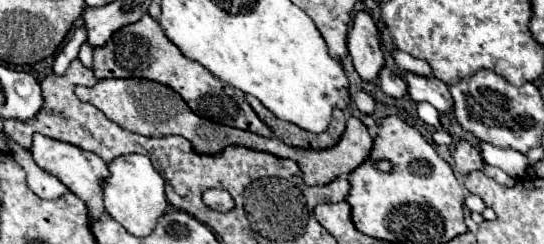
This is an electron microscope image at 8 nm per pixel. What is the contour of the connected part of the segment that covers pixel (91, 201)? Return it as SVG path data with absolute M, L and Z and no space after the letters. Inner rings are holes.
M41 134L33 136L33 146L31 146L31 154L33 160L47 172L55 174L73 194L77 194L89 208L89 222L97 220L105 214L103 208L103 198L101 198L101 180L107 176L107 164L93 152L87 152L83 148L77 148L73 144L61 142L61 140L53 140Z

